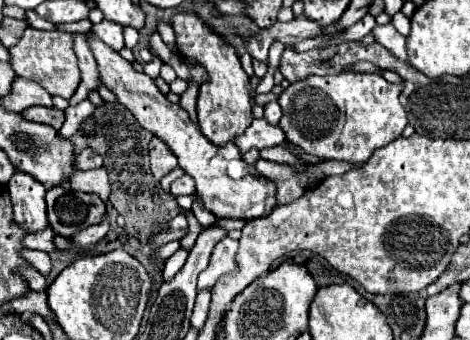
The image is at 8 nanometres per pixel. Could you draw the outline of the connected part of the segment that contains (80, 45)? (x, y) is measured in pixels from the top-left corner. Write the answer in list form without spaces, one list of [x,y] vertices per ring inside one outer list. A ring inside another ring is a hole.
[[[70,33],[72,41],[74,41],[74,53],[78,57],[78,67],[82,71],[82,83],[76,89],[76,93],[72,95],[72,99],[68,99],[70,105],[78,105],[82,99],[86,99],[90,89],[96,89],[100,77],[98,77],[98,69],[96,69],[96,61],[92,55],[92,49],[86,41],[86,37],[82,33]]]

